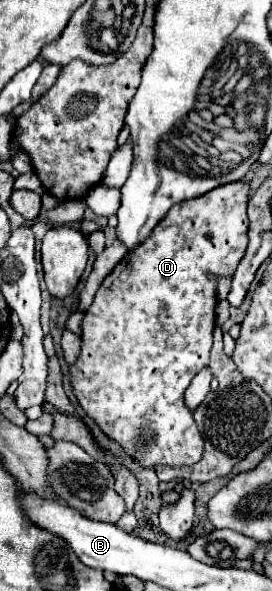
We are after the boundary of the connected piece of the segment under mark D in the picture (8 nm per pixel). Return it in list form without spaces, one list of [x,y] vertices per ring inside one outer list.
[[[235,181],[235,183],[227,183],[227,185],[219,185],[219,187],[211,189],[207,195],[201,195],[201,197],[195,197],[191,201],[185,201],[185,203],[171,207],[171,211],[163,217],[163,221],[157,223],[151,237],[147,241],[143,241],[141,245],[137,245],[133,251],[129,251],[123,257],[123,261],[119,265],[115,265],[115,269],[105,277],[105,281],[101,283],[91,307],[87,309],[87,313],[83,317],[81,353],[79,353],[77,361],[69,367],[69,381],[71,381],[71,387],[73,387],[73,395],[77,397],[83,411],[97,421],[99,429],[109,439],[119,443],[123,447],[123,451],[129,457],[133,457],[145,469],[155,469],[159,465],[169,465],[169,467],[195,465],[203,455],[203,437],[199,435],[199,429],[195,427],[193,413],[187,411],[187,407],[185,407],[183,393],[185,393],[187,385],[191,383],[191,379],[209,363],[209,351],[211,351],[211,345],[213,345],[213,329],[215,329],[217,281],[221,277],[235,273],[235,269],[237,269],[237,265],[239,265],[239,261],[241,261],[241,257],[247,249],[247,243],[249,243],[249,239],[247,239],[247,231],[249,231],[247,193],[249,193],[249,185],[245,181]]]

